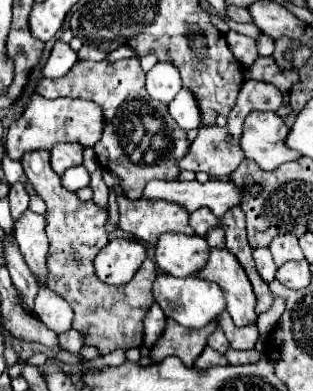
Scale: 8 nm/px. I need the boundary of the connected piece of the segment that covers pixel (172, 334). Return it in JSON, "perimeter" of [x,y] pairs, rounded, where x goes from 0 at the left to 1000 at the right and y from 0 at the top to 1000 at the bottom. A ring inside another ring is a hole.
{"perimeter":[[[537,816],[518,862],[479,893],[486,928],[518,923],[543,908],[562,908],[581,928],[594,928],[594,939],[613,939],[626,913],[652,898],[658,867],[690,841],[690,831],[696,821],[677,821],[645,841],[594,841],[594,836],[575,836],[556,816]]]}

